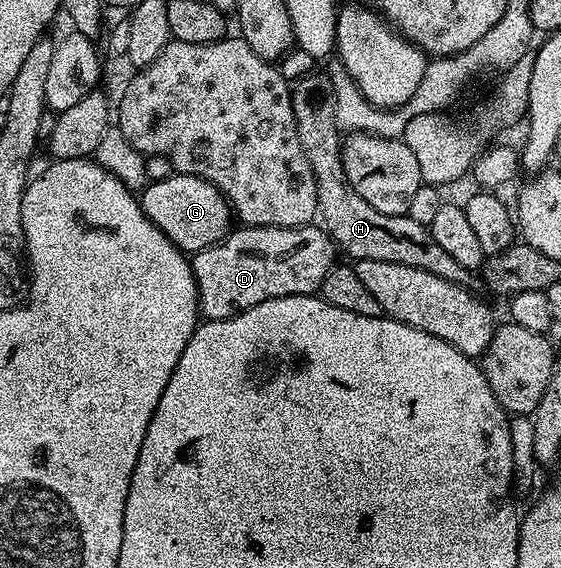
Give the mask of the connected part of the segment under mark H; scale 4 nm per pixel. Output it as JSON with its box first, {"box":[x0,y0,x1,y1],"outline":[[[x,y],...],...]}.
{"box":[291,73,477,287],"outline":[[[319,73],[307,74],[291,86],[291,103],[297,124],[297,140],[301,140],[301,148],[305,148],[305,156],[309,156],[309,164],[313,168],[313,174],[317,180],[318,217],[321,222],[323,218],[322,225],[330,234],[332,242],[342,253],[344,250],[351,257],[348,259],[351,260],[364,258],[365,260],[381,260],[389,264],[405,264],[413,268],[421,268],[425,272],[433,272],[433,276],[441,276],[441,280],[456,282],[458,286],[474,287],[475,278],[477,282],[476,271],[465,268],[465,264],[457,264],[457,260],[453,260],[453,256],[449,256],[449,252],[445,252],[445,248],[441,248],[441,244],[437,244],[437,240],[433,240],[430,226],[417,224],[417,220],[408,218],[406,214],[385,216],[381,212],[377,212],[377,208],[373,208],[373,204],[369,204],[366,200],[361,200],[361,196],[357,196],[357,192],[351,187],[345,176],[343,167],[344,139],[341,137],[341,131],[337,124],[337,92],[333,92],[330,73]]]}

